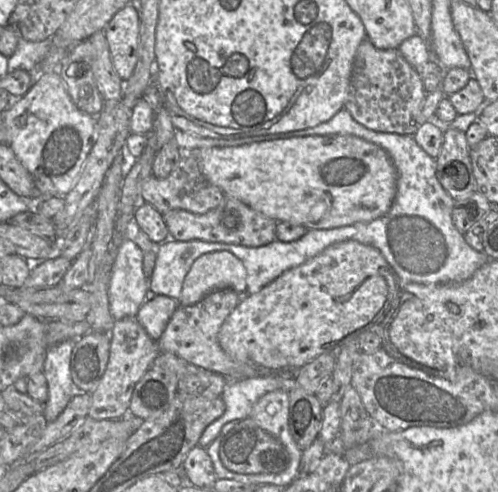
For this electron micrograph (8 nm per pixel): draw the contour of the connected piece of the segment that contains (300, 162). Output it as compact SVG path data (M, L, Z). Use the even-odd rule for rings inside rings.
M310 135L186 152L192 153L204 177L225 196L233 197L277 222L299 224L306 229L331 229L371 222L389 211L396 194L396 170L388 153L354 135Z

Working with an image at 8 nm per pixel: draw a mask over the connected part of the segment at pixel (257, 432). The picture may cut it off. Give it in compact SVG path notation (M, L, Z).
M250 417L237 422L224 436L220 444L219 456L227 469L241 474L279 473L290 461L282 442L260 428Z

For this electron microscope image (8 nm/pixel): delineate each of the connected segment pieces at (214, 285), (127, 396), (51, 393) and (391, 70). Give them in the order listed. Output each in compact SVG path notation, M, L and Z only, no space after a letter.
M215 251L201 255L192 264L189 272L185 276L181 296L178 299L178 305L190 306L202 300L209 293L219 289L232 289L239 294L249 295L247 290L247 271L242 261L229 251Z
M136 317L115 320L109 336L109 361L98 386L91 392L88 416L95 420L120 419L129 414L135 385L161 353L157 342L147 334Z
M76 339L64 341L48 348L43 373L48 385L48 399L44 403L44 416L53 422L77 393L71 377L71 353Z
M366 38L355 54L344 108L364 127L382 133L414 135L428 120L422 116L423 81L397 49L377 49Z

